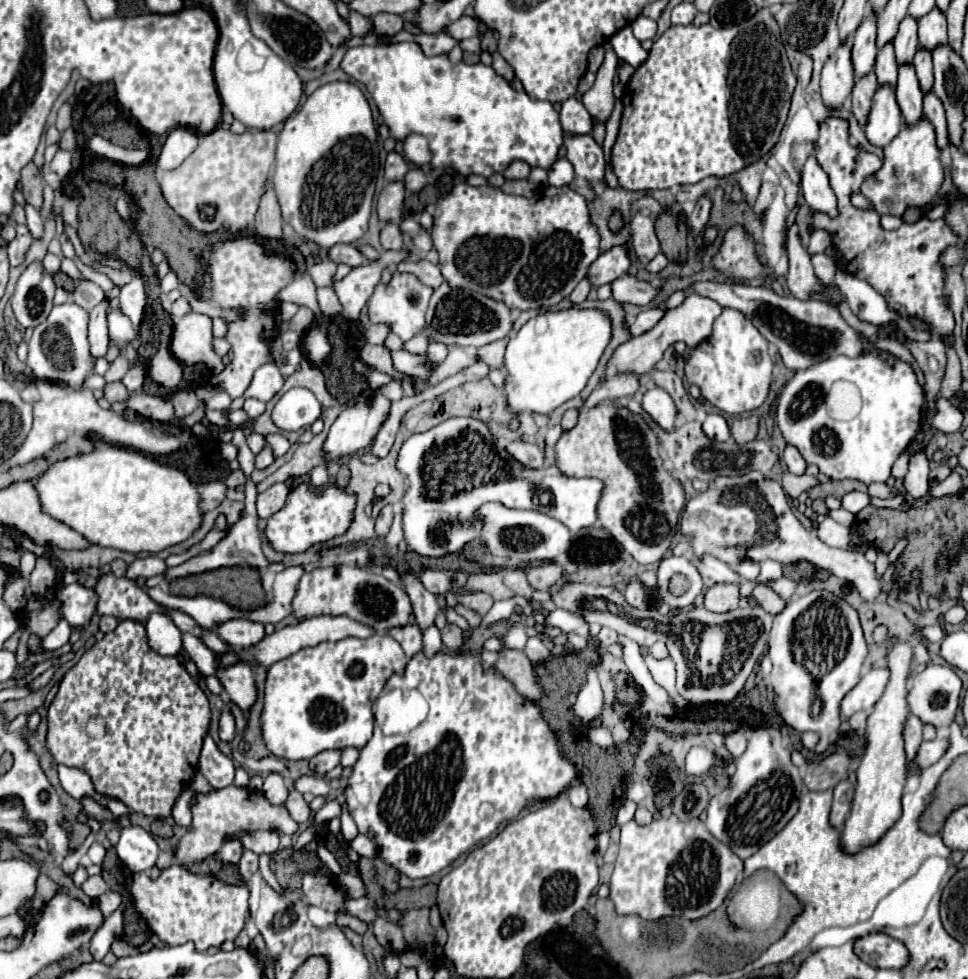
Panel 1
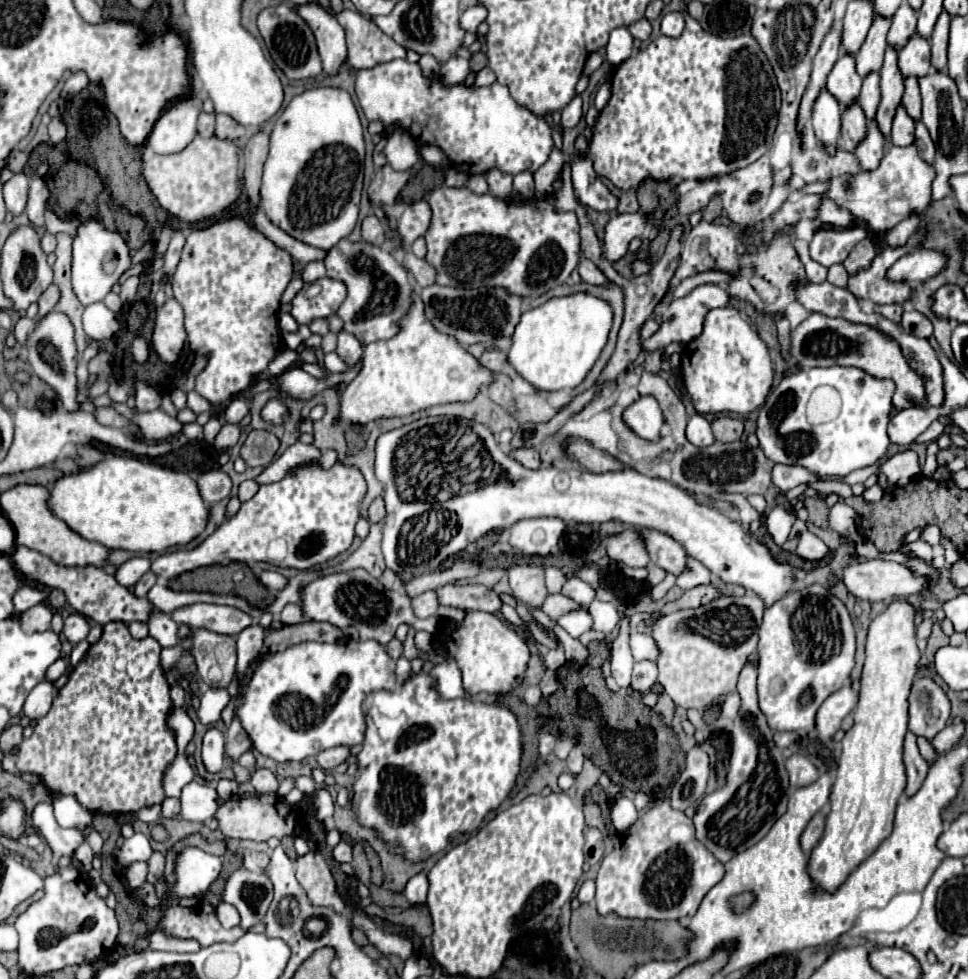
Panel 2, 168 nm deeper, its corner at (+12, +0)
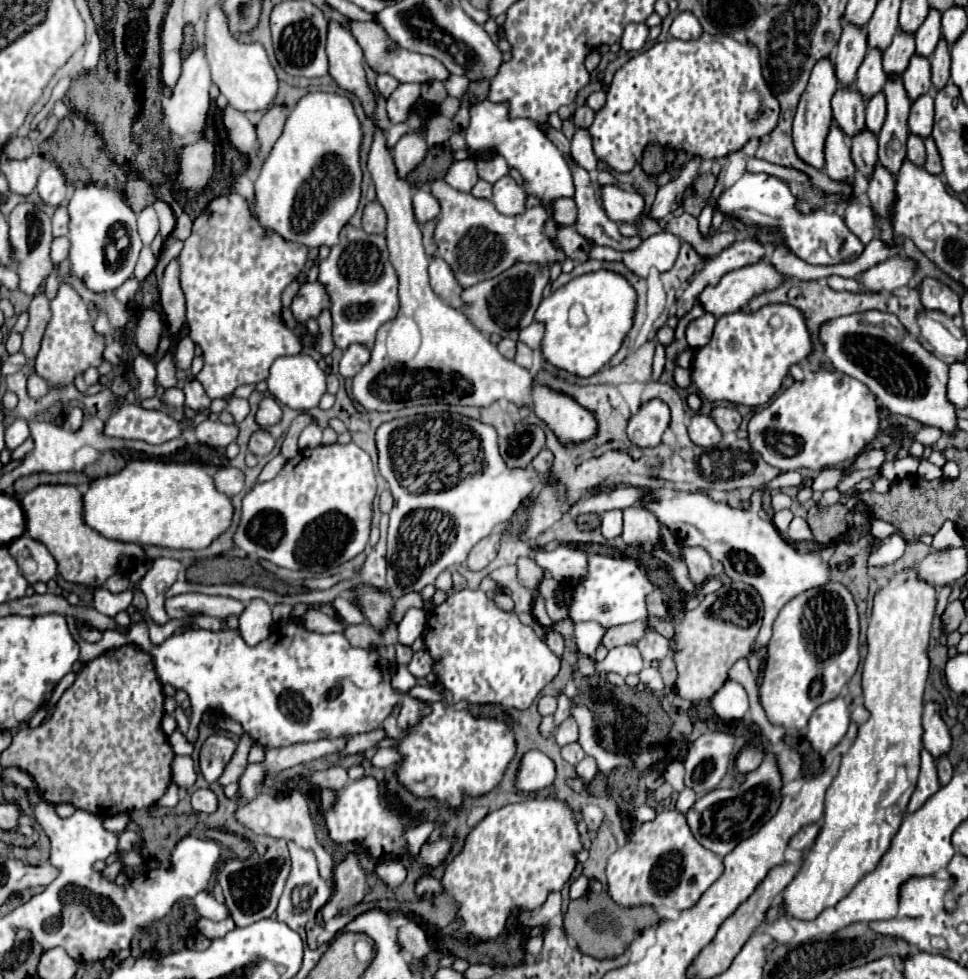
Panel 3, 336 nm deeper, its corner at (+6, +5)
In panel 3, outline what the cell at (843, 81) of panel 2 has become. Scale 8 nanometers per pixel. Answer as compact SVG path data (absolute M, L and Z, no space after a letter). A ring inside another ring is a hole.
M840 85L838 91L832 97L832 113L834 121L846 135L854 135L856 131L862 131L864 125L864 97L858 89L850 85Z

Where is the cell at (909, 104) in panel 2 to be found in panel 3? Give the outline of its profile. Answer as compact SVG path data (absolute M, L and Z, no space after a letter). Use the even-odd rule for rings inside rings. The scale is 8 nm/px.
M920 95L916 101L912 101L908 127L910 133L928 137L932 133L932 119L934 119L934 99L932 95Z

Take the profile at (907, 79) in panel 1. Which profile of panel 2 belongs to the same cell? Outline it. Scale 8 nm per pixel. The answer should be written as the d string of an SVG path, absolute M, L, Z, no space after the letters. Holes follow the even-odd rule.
M900 106L892 124L890 142L894 146L910 146L914 142L914 120L906 114L906 110Z

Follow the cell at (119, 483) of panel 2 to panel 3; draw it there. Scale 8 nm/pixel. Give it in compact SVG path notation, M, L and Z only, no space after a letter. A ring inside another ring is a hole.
M158 459L127 461L122 471L98 477L86 487L86 491L82 493L84 521L88 527L98 531L106 539L170 549L204 549L230 527L234 511L230 499L224 493L216 491L209 468L211 466L201 463L168 463Z

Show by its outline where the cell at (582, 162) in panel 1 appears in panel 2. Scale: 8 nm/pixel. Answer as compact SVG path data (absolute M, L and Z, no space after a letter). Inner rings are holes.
M576 158L572 162L572 182L578 200L598 212L614 212L618 208L618 198L606 188L602 180L596 180L598 174L592 168L590 158Z

